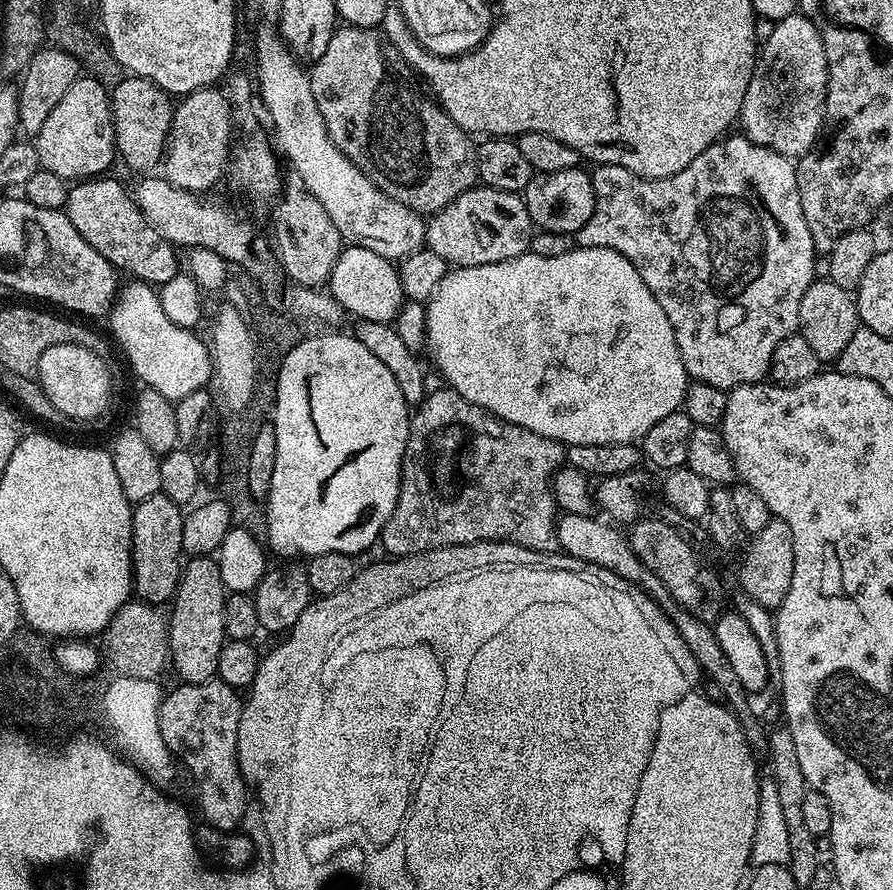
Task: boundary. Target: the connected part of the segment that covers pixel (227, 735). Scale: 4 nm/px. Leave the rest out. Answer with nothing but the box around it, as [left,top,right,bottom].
[160,678,250,832]

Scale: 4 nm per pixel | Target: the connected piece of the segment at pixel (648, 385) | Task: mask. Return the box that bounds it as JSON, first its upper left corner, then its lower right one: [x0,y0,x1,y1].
[426,246,690,446]

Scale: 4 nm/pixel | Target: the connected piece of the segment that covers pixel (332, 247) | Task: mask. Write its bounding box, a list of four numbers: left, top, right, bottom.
[272,174,342,288]

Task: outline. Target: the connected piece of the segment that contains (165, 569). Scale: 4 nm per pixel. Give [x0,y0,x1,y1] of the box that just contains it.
[132,492,185,606]

